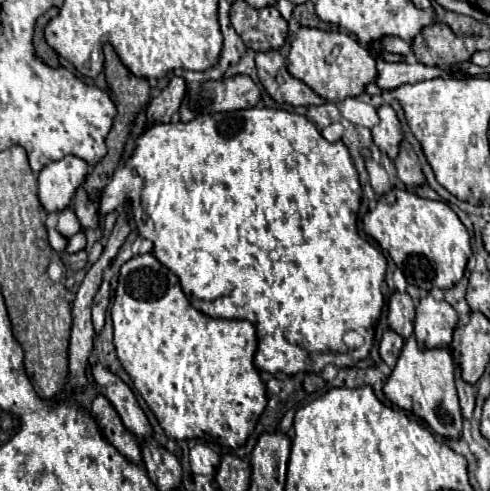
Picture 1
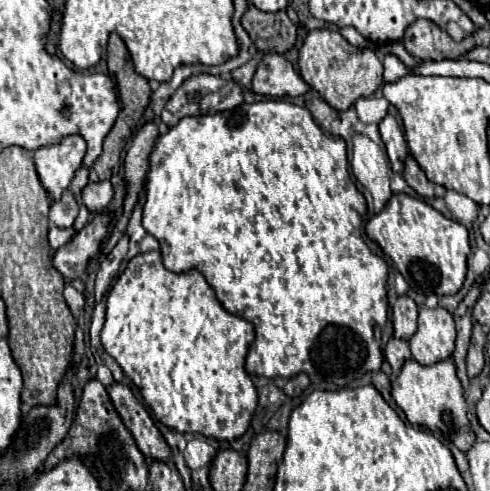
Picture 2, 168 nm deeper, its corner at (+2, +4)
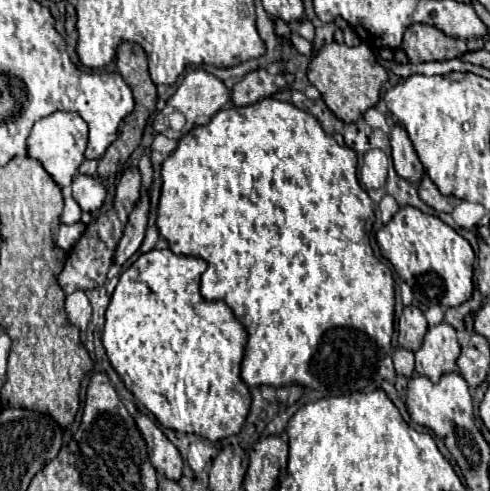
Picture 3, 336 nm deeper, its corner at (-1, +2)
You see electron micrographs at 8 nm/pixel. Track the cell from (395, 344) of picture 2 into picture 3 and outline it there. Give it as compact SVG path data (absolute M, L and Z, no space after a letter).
M397 348L393 352L393 364L395 364L397 374L403 374L409 380L415 374L415 358L413 358L413 352L409 352L405 348Z

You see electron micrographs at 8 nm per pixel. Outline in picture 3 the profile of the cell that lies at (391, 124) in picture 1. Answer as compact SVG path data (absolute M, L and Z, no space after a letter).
M393 126L391 130L391 148L393 148L393 164L401 178L409 180L411 184L419 184L425 176L425 168L401 126Z

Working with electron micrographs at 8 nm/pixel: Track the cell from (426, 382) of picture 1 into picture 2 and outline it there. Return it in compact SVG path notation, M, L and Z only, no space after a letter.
M408 358L400 374L392 382L390 392L396 404L404 410L408 422L412 424L416 422L432 432L444 434L462 452L466 452L474 442L474 434L470 436L470 422L466 418L466 400L462 394L462 386L460 386L460 380L456 378L456 368L450 358L430 366L418 364L414 358Z

